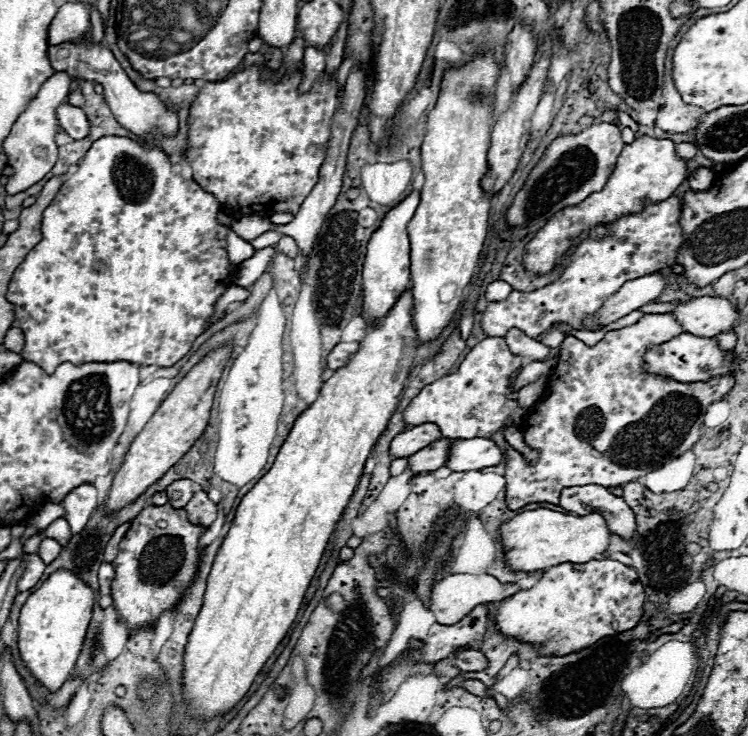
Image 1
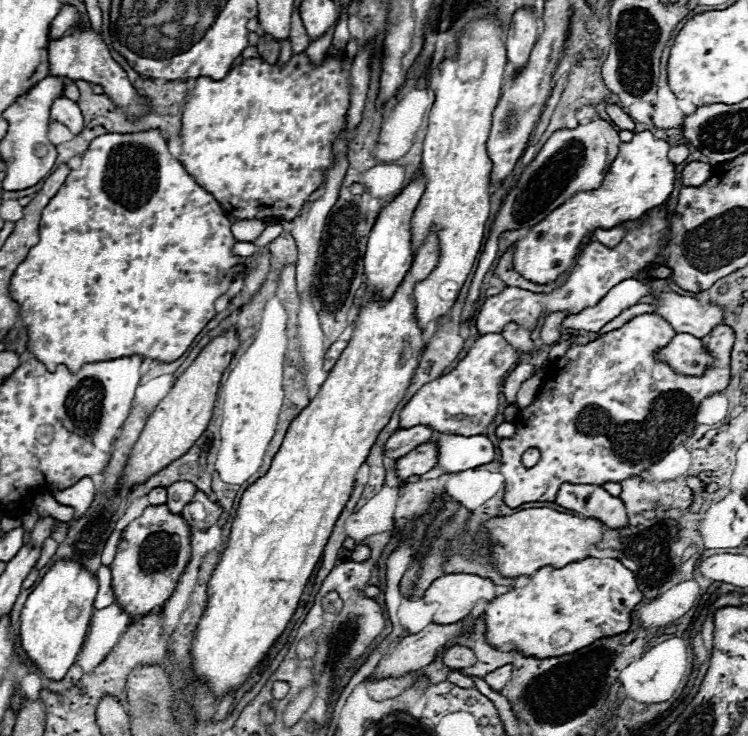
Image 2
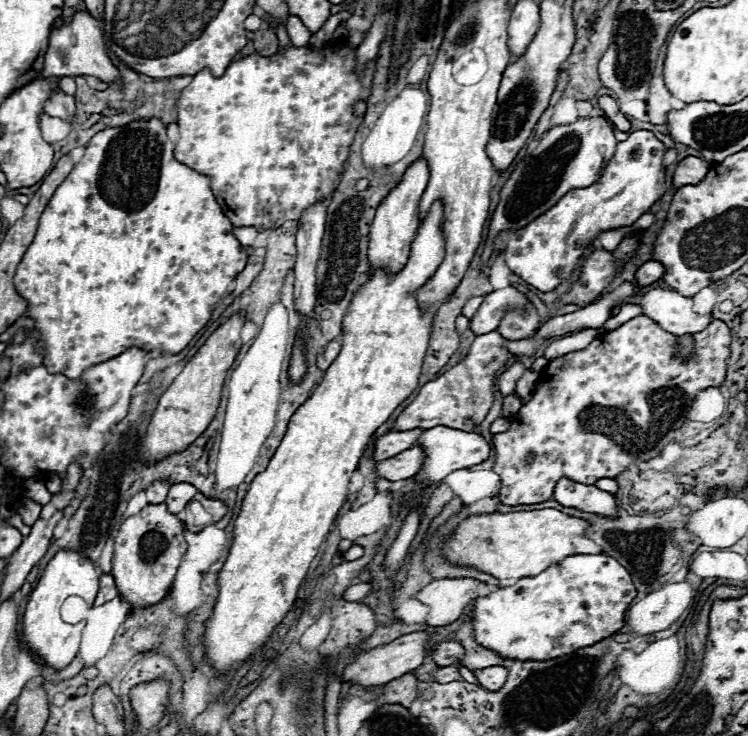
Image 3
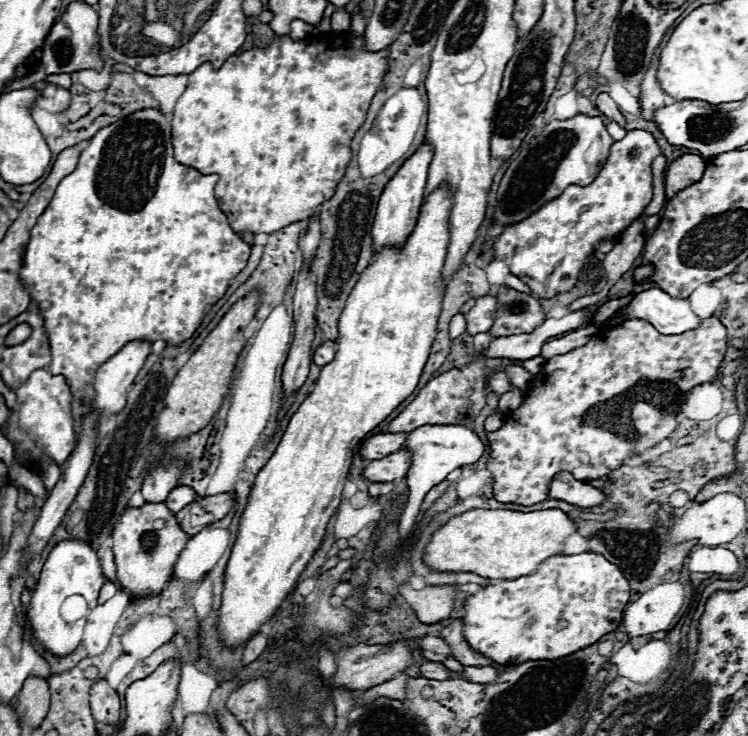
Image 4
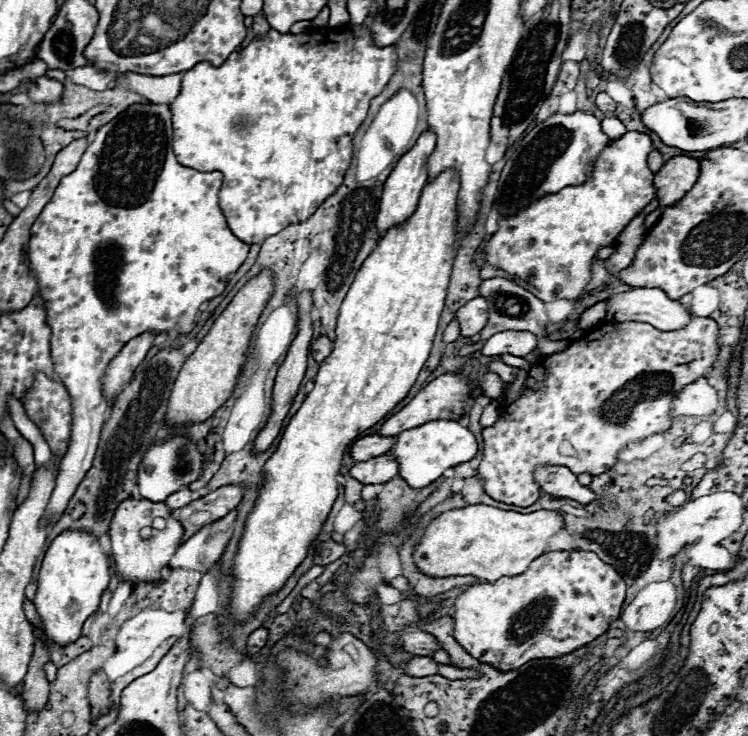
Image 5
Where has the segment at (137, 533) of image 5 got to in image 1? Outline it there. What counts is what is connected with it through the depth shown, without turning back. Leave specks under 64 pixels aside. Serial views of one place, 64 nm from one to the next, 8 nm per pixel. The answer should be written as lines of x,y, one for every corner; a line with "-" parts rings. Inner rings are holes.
170,504
164,506
146,506
132,522
128,532
124,534
120,542
120,550
116,560
112,562
114,566
114,580
112,580
112,600
114,608
118,610
118,616
128,622
128,630
134,632
142,626
154,624
164,610
172,608
178,604
180,598
188,596
188,588
192,586
192,580
196,576
196,564
200,560
198,552
198,536
206,528
190,524
186,518
184,510
174,510

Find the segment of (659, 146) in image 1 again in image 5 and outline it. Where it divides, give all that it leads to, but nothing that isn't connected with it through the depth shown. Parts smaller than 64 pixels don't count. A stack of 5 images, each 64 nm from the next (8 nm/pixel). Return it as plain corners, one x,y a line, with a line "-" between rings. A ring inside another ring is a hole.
626,132
622,138
612,140
600,152
600,156
594,160
594,170
590,180
586,180
582,186
570,186
556,194
546,194
536,202
528,204
526,208
518,210
516,214
500,216
498,232
492,234
492,238
486,242
484,248
486,262
538,288
540,292
536,292
536,296
544,302
554,302
558,298
576,300
592,280
592,262
596,258
596,252
604,246
612,246
620,236
620,232
626,228
626,224
634,216
638,216
654,198
654,188
652,188
654,174
646,166
650,150
652,142
648,134

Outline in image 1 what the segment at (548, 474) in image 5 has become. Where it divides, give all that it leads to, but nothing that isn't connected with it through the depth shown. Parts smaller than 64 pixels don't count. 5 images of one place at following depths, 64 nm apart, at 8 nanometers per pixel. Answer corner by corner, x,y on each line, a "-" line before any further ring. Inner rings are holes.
598,484
588,486
570,486
560,494
560,506
578,516
598,512
604,516
608,530
630,540
636,532
636,518
624,498
614,496
608,488

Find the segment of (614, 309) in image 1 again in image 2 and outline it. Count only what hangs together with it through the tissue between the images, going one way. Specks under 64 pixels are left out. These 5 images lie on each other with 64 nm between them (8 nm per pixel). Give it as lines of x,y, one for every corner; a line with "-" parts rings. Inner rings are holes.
628,278
628,280
622,280
596,306
584,308
578,314
566,316
562,320
562,324
558,326
558,330
560,330
560,334
564,334
564,330
568,330
568,328
598,332
604,324
614,320
624,308
638,304
640,298
650,296
652,292
654,290
652,290
652,280
650,278
640,278
640,280

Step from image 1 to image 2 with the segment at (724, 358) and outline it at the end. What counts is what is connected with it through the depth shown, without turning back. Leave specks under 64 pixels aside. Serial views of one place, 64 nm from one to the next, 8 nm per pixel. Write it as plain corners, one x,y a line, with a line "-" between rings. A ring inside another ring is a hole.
676,334
672,342
658,352
660,360
666,360
676,372
686,372
692,376
702,374
702,368
710,364
712,356
702,348
700,338
690,334

